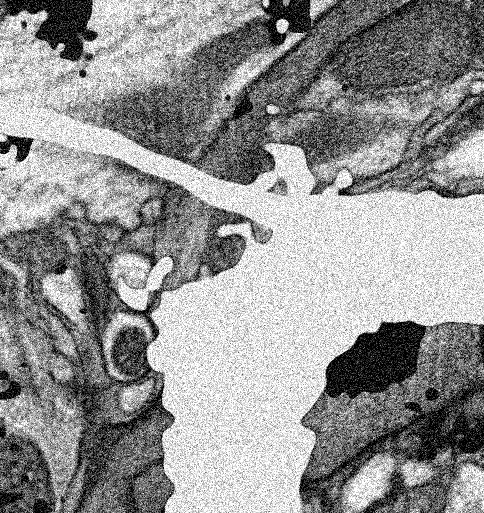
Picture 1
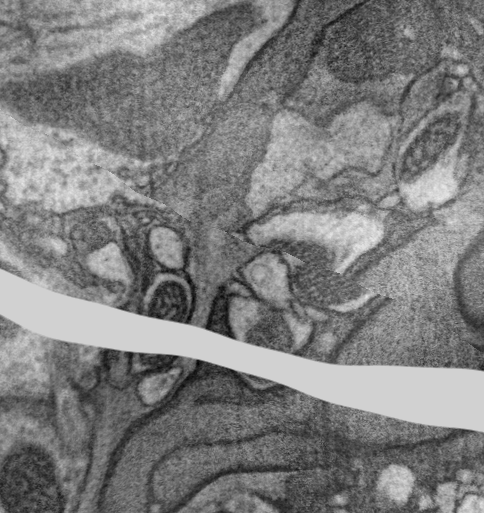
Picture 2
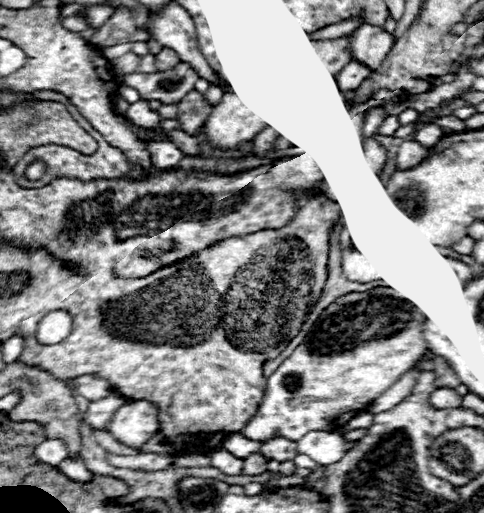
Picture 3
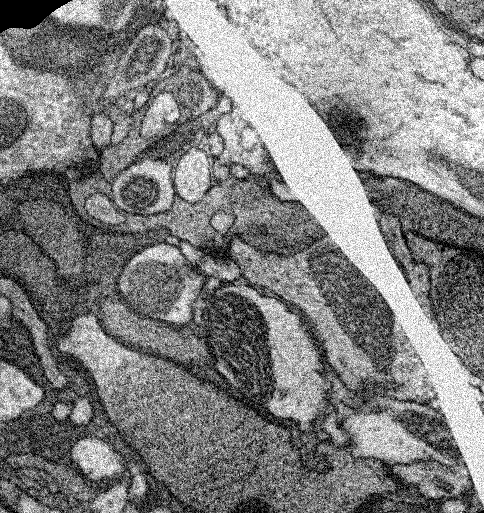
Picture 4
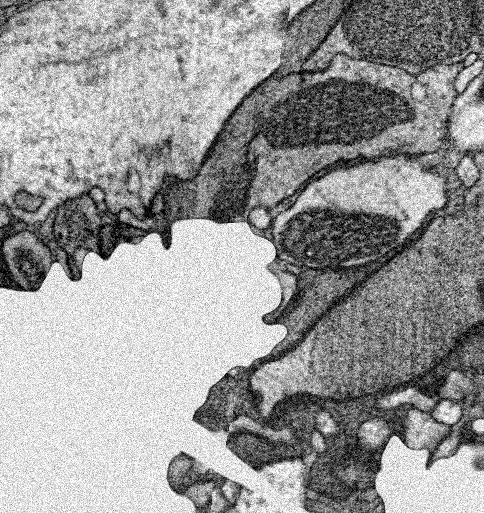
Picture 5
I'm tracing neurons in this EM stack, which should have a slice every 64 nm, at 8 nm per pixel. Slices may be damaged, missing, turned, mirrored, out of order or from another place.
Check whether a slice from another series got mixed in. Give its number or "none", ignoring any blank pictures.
3

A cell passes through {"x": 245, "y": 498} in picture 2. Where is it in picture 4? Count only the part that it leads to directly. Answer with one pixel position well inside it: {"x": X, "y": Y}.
{"x": 0, "y": 313}

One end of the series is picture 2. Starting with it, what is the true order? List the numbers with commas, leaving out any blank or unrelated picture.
2, 1, 4, 5

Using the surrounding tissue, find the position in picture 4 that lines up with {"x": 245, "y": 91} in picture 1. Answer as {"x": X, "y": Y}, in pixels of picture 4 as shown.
{"x": 414, "y": 188}

